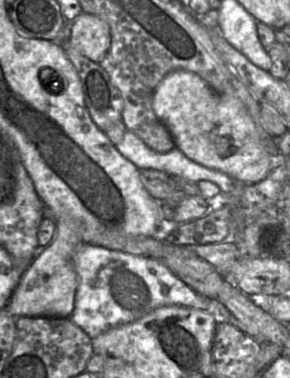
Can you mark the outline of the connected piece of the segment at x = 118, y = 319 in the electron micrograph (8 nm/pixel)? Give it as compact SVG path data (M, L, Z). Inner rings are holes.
M82 245L74 253L73 264L78 285L69 318L91 339L162 306L180 305L209 312L209 299L194 291L156 259L97 245Z

